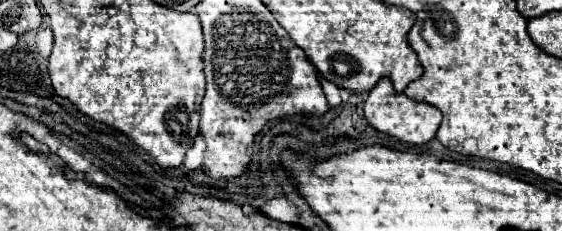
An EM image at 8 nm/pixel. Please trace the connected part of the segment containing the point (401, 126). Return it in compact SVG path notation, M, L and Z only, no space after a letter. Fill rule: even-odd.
M380 79L376 87L368 93L368 101L364 103L364 117L376 131L414 145L422 145L434 139L442 121L442 115L436 107L412 101L404 93L396 93L390 79Z

